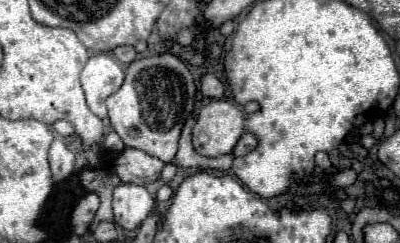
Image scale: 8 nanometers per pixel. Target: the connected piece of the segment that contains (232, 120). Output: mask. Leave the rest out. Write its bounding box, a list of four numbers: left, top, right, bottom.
[193,100,243,156]

